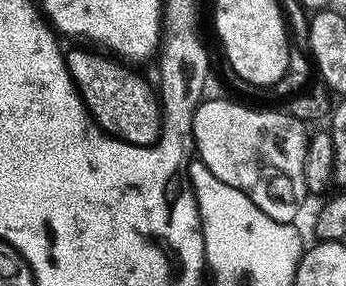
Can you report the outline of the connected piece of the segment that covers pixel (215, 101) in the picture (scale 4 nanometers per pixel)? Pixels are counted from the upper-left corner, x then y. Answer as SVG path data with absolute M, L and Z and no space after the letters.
M211 98L199 103L193 116L194 153L198 161L233 188L245 192L265 216L273 216L278 222L294 223L299 209L303 206L303 197L309 194L305 184L305 148L309 137L308 127L301 120L289 116L282 109L254 110L251 106L242 106L239 102L230 102L227 98Z

